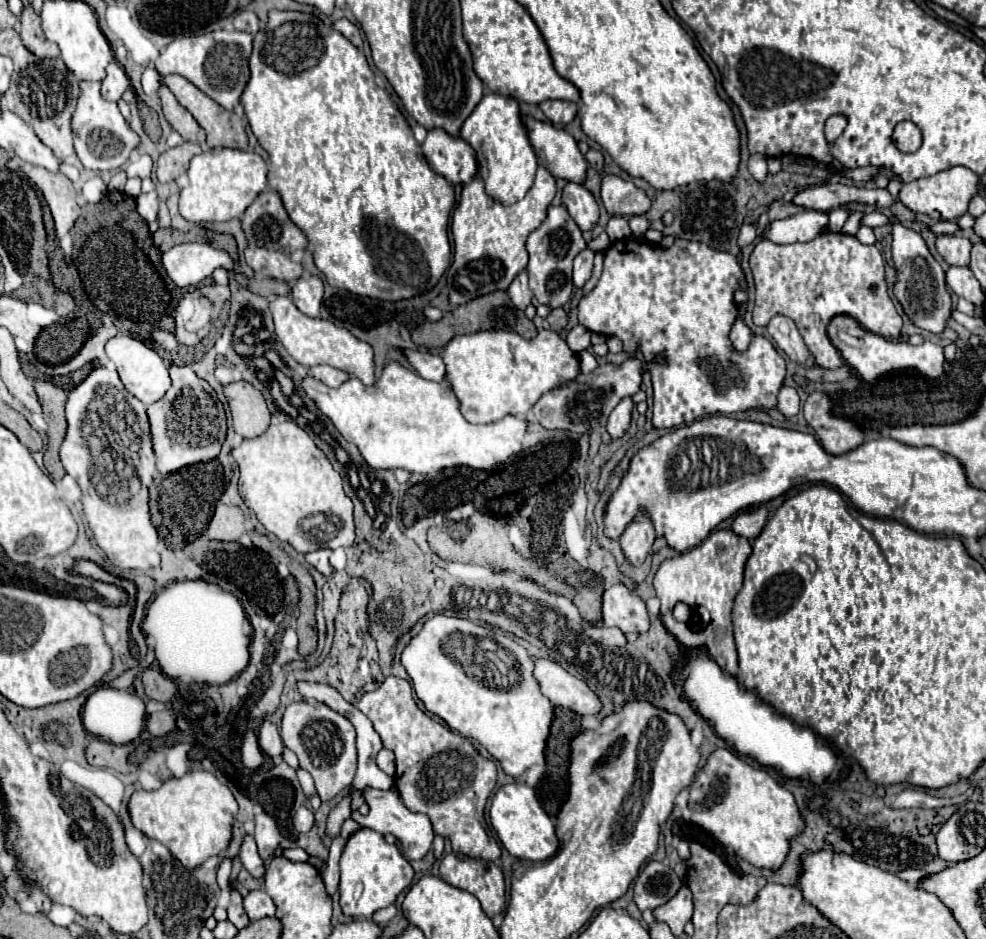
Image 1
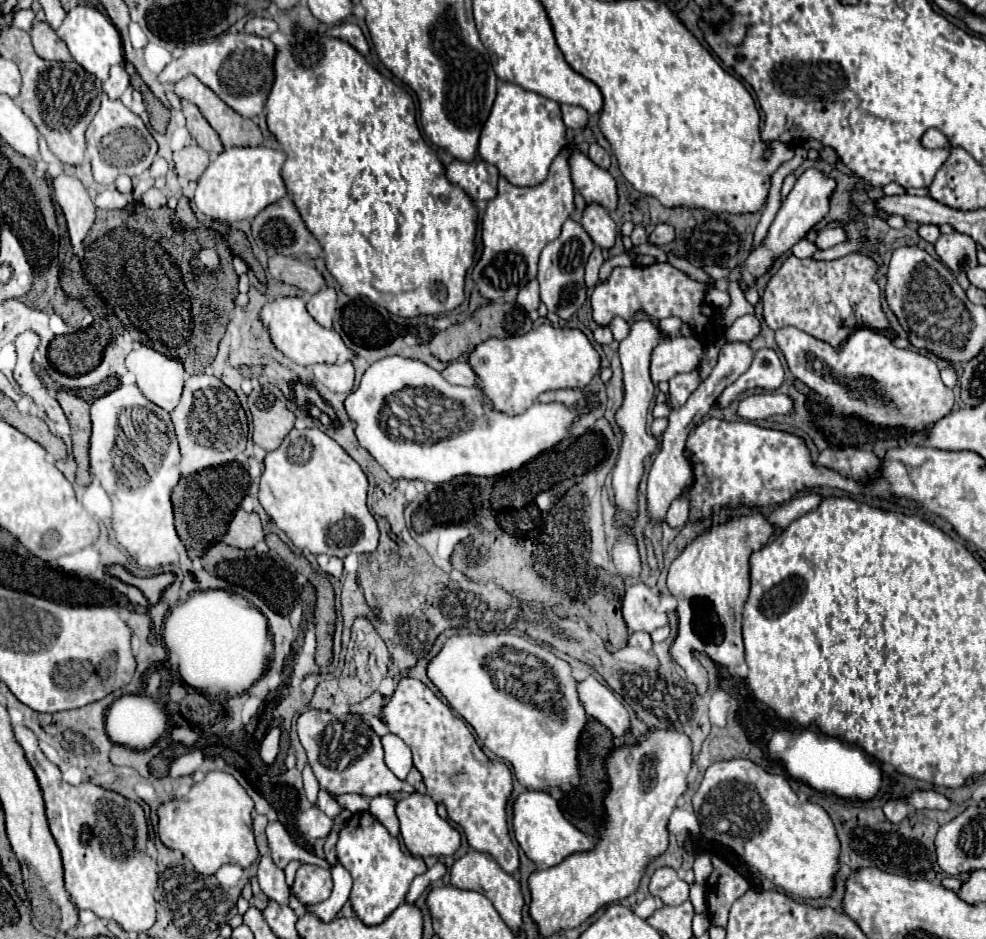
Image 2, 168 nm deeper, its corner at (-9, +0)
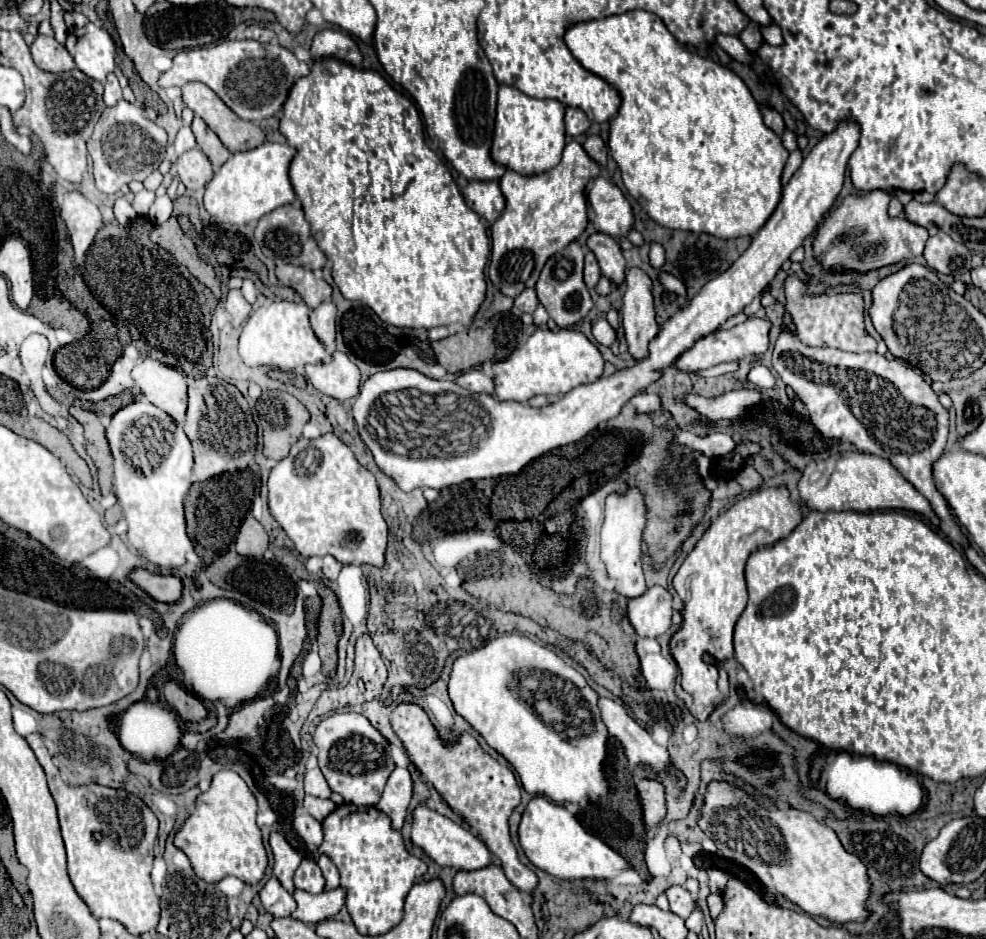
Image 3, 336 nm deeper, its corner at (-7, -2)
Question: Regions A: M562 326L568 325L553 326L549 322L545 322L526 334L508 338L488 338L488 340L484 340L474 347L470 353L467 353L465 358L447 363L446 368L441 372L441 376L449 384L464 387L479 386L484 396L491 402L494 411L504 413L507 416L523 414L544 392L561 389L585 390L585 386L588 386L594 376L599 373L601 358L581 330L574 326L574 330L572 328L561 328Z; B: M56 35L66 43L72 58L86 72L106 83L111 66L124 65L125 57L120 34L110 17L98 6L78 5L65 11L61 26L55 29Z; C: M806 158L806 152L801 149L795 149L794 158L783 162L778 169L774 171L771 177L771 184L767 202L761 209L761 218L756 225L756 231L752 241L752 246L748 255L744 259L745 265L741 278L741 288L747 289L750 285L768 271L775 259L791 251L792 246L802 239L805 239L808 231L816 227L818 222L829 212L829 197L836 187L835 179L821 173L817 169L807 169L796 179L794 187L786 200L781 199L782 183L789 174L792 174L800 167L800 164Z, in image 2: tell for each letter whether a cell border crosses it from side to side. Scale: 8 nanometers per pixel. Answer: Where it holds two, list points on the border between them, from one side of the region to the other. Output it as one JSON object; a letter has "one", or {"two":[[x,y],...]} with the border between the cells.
{"A":{"two":[[465,357],[472,371],[478,385]]},"B":"one","C":{"two":[[783,201],[769,225],[761,244],[749,253]]}}

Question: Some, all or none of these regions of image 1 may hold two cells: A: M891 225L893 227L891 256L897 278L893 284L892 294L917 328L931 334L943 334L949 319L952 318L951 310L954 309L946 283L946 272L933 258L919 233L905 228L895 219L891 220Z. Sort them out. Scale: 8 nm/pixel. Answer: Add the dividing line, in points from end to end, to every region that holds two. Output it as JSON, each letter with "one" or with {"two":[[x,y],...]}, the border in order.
{"A":"one"}

